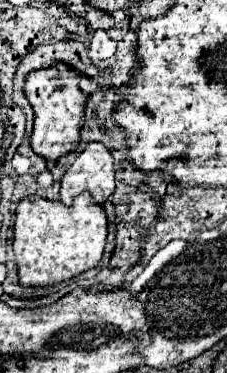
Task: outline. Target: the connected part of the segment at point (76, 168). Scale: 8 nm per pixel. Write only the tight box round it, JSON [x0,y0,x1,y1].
[61,143,115,205]

